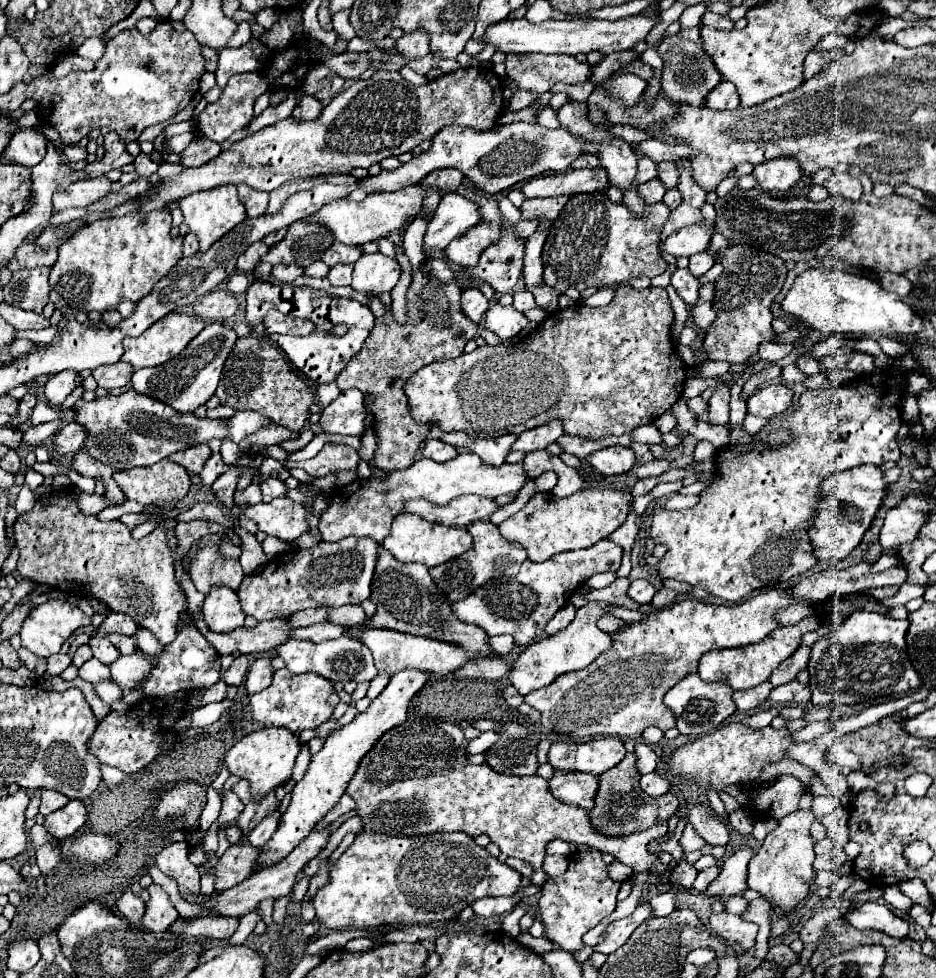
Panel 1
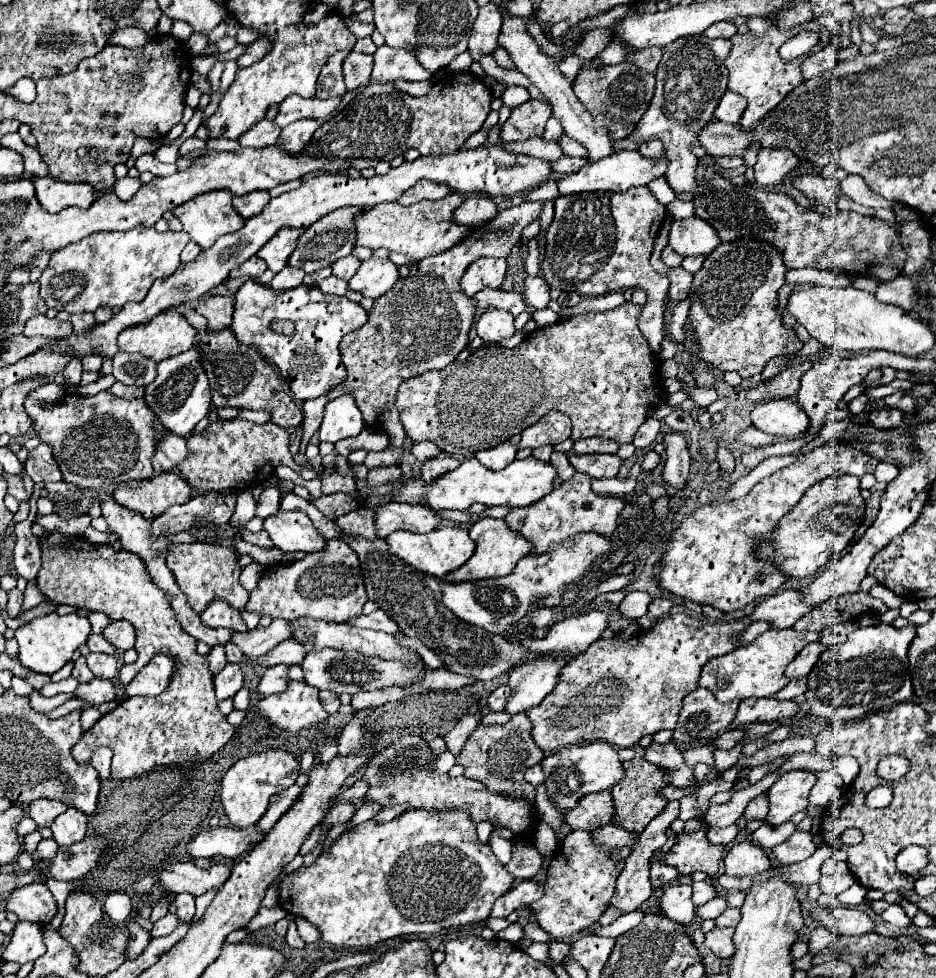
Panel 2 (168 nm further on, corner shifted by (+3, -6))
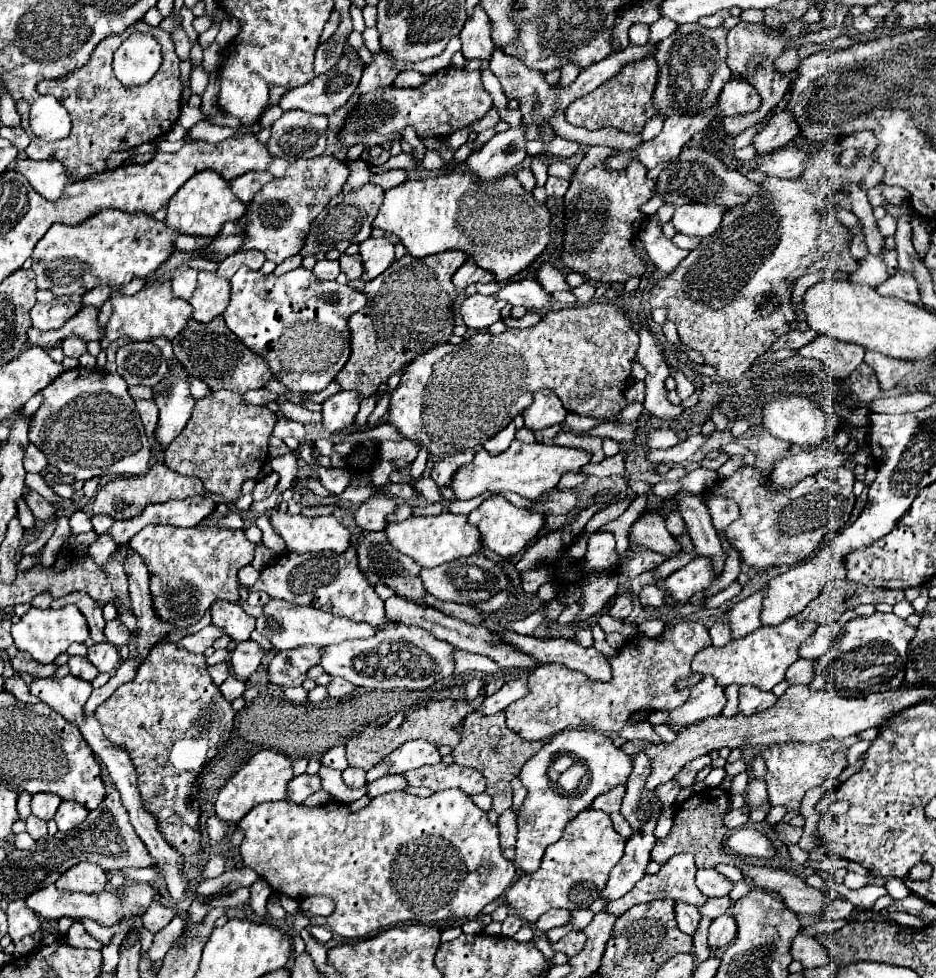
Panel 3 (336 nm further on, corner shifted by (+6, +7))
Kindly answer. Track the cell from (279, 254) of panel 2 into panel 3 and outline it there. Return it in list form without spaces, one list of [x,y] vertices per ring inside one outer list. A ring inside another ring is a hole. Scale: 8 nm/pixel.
[[[330,155],[298,159],[290,163],[282,179],[272,179],[270,183],[266,183],[248,203],[248,209],[240,223],[240,231],[244,235],[242,251],[258,249],[276,265],[292,255],[298,255],[306,243],[312,221],[328,205],[328,201],[342,191],[348,175],[350,169]]]

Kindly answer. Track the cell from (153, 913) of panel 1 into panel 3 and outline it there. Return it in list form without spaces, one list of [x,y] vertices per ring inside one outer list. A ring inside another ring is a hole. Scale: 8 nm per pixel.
[[[160,895],[154,897],[154,903],[152,907],[146,911],[146,915],[142,917],[142,927],[148,929],[150,933],[158,933],[160,929],[164,929],[172,917],[174,917],[174,909],[172,907],[162,907],[160,903]]]

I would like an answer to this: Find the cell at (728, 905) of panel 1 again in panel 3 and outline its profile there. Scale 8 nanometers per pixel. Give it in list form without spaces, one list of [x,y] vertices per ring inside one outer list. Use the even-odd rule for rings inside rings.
[[[680,853],[674,855],[670,861],[666,861],[662,865],[662,869],[656,875],[644,875],[636,887],[632,891],[628,891],[622,899],[610,901],[606,907],[606,913],[620,917],[622,913],[626,913],[632,905],[638,903],[646,903],[646,901],[654,901],[654,899],[674,899],[674,901],[684,901],[684,903],[692,903],[696,907],[702,907],[702,903],[706,903],[706,897],[700,895],[696,883],[694,883],[694,875],[696,875],[696,865],[694,865],[694,857],[690,853]]]

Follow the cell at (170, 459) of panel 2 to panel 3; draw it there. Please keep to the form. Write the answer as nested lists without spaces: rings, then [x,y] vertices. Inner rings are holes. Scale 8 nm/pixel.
[[[136,401],[136,409],[138,409],[142,423],[146,427],[148,441],[154,445],[154,427],[158,423],[158,407],[154,401]]]

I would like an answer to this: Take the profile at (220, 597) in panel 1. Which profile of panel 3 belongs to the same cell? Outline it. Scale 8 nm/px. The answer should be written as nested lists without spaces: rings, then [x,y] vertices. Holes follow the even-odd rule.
[[[218,601],[212,605],[212,623],[224,631],[232,641],[248,641],[254,631],[254,617],[250,617],[240,605],[230,601]]]

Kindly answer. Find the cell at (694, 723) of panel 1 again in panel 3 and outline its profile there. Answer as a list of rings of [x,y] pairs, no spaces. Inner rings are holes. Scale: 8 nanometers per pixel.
[[[704,675],[704,679],[690,691],[690,697],[684,705],[670,711],[670,725],[674,729],[688,727],[696,721],[704,721],[708,717],[718,717],[726,705],[724,687],[716,683],[712,675]]]

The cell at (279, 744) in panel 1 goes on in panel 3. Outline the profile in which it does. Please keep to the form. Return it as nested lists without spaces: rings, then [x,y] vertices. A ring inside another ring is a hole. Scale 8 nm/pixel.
[[[260,751],[256,753],[248,763],[242,765],[242,769],[220,789],[220,795],[216,799],[216,817],[220,821],[238,825],[240,819],[250,811],[254,805],[266,803],[266,801],[280,801],[288,795],[288,783],[292,781],[292,761],[284,759],[284,755],[278,755],[276,751]]]

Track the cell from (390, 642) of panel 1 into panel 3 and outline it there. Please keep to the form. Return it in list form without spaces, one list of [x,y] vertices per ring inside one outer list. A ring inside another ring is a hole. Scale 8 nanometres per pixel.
[[[270,599],[264,605],[262,615],[256,619],[256,629],[270,639],[270,643],[274,645],[274,649],[296,649],[296,647],[306,647],[306,645],[334,645],[334,643],[342,643],[346,639],[366,639],[370,635],[374,635],[374,627],[370,627],[368,623],[354,623],[350,619],[342,619],[324,611],[318,611],[314,607],[300,607],[294,603],[286,603],[280,599]]]

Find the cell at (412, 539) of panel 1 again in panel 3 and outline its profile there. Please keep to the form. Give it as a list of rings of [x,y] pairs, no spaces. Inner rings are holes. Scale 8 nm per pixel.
[[[442,511],[440,515],[432,515],[432,517],[410,517],[400,523],[390,523],[386,527],[386,537],[394,549],[398,549],[402,555],[408,555],[410,559],[414,559],[420,567],[438,567],[442,563],[450,563],[454,559],[476,555],[476,553],[482,553],[484,557],[488,557],[494,563],[504,561],[494,551],[482,549],[480,531],[468,523],[466,515],[454,515],[448,511]]]

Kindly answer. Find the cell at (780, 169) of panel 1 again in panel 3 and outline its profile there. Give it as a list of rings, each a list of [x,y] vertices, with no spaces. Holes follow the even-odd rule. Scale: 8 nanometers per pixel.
[[[776,111],[772,115],[772,119],[768,121],[768,125],[754,137],[754,147],[760,155],[764,153],[772,153],[780,147],[784,147],[790,139],[794,139],[800,133],[798,123],[794,121],[794,115],[790,111]]]

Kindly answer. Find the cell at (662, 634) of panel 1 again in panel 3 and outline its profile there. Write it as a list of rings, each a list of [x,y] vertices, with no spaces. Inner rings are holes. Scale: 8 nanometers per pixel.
[[[694,621],[670,625],[664,629],[662,637],[658,637],[658,639],[638,635],[638,637],[626,641],[626,645],[618,651],[618,655],[610,659],[612,679],[606,683],[590,683],[590,679],[586,679],[580,671],[570,671],[568,667],[562,667],[560,663],[544,663],[542,667],[538,667],[530,673],[528,695],[518,699],[510,707],[506,707],[506,711],[504,711],[506,725],[510,731],[514,731],[516,735],[520,735],[526,741],[536,741],[536,739],[542,741],[542,739],[556,735],[562,729],[594,729],[594,731],[600,731],[606,735],[618,733],[620,727],[624,727],[624,723],[628,721],[628,717],[636,711],[672,711],[672,709],[680,707],[688,699],[690,689],[680,691],[674,687],[674,681],[690,677],[690,673],[692,673],[690,661],[694,659],[694,655],[698,651],[702,651],[708,645],[710,645],[708,629],[702,623],[694,623]]]

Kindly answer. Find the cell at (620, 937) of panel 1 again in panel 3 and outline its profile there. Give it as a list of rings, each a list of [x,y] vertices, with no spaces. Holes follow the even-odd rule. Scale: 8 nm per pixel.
[[[574,931],[574,933],[568,933],[566,937],[562,937],[558,943],[554,943],[552,949],[560,951],[560,953],[566,953],[568,957],[572,957],[572,955],[576,955],[576,953],[582,951],[584,943],[586,943],[586,935],[582,931]]]

